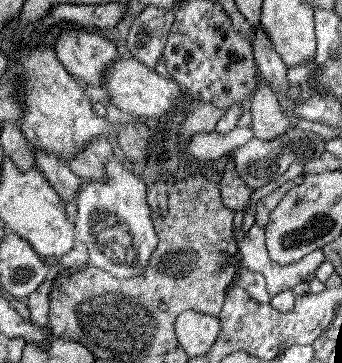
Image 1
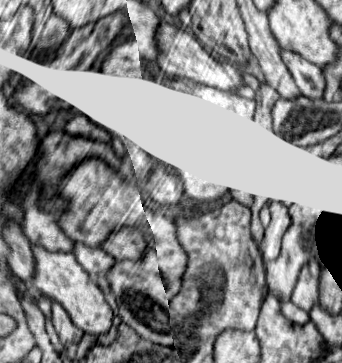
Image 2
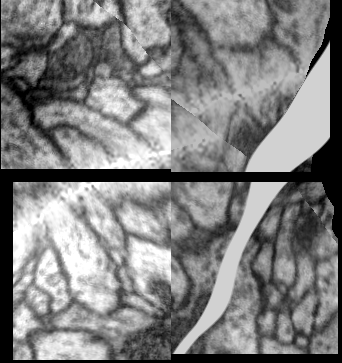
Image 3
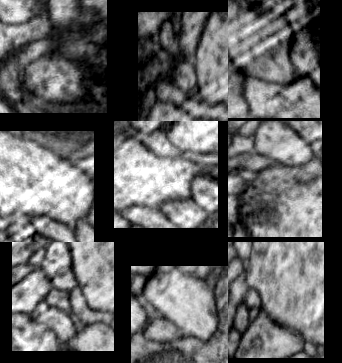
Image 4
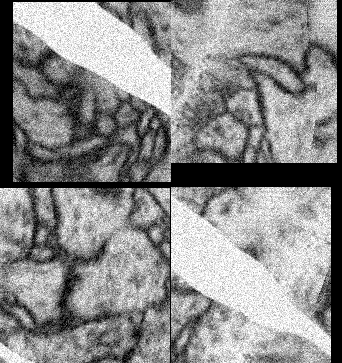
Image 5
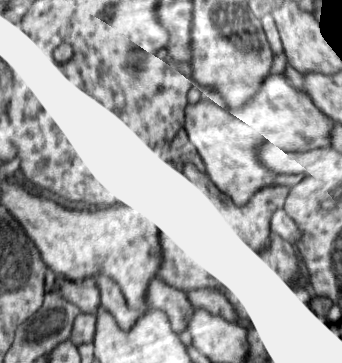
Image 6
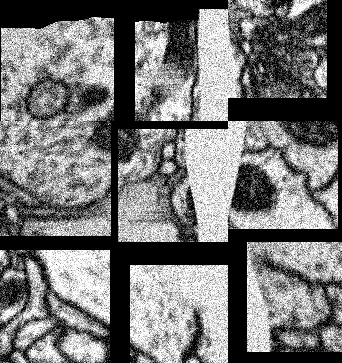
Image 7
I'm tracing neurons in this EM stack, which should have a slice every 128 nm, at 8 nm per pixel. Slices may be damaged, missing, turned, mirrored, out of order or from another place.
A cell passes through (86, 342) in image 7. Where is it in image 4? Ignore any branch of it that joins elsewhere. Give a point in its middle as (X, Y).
(58, 265)

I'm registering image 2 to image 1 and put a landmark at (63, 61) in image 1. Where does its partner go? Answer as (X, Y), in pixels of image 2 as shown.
(76, 116)

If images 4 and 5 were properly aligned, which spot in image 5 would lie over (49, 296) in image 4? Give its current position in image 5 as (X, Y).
(234, 138)

